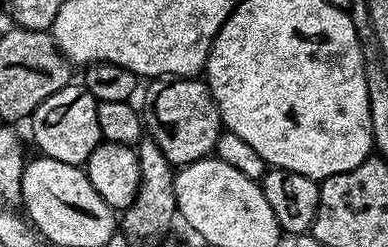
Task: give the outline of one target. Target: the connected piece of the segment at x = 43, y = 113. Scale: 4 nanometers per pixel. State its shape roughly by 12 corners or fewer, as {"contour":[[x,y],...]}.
{"contour":[[59,88],[31,115],[40,153],[84,167],[103,139],[97,98]]}

